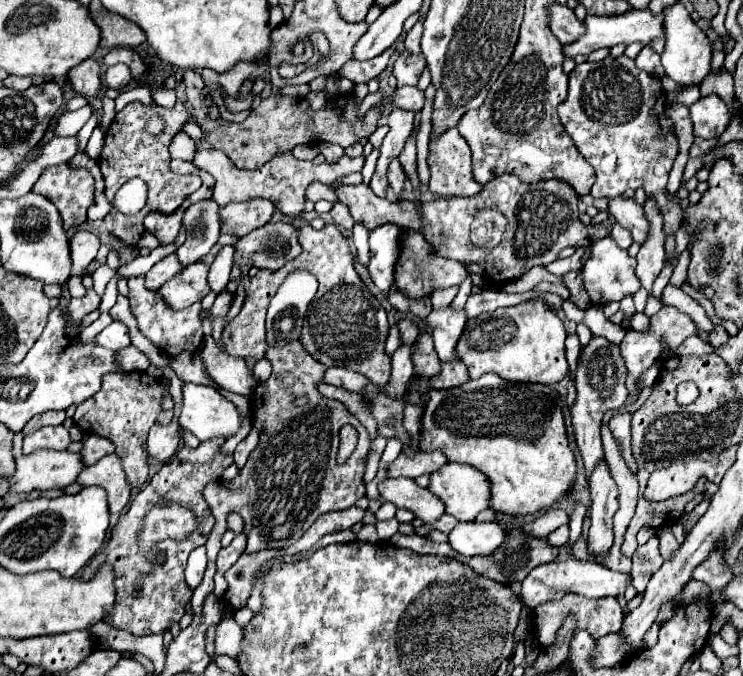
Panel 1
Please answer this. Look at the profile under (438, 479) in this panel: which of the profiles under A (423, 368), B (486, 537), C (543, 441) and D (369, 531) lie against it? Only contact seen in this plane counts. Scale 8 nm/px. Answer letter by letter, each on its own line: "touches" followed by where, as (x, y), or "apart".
A: apart
B: touches (466, 521)
C: touches (480, 472)
D: apart

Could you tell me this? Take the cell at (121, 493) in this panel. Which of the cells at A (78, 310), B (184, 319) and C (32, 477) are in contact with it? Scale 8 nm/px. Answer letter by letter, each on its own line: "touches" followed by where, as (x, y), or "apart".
A: apart
B: apart
C: touches (78, 473)

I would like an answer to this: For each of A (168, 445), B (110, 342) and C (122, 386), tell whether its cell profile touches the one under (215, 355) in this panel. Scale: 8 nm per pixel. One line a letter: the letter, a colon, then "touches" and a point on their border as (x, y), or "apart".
A: apart
B: apart
C: apart

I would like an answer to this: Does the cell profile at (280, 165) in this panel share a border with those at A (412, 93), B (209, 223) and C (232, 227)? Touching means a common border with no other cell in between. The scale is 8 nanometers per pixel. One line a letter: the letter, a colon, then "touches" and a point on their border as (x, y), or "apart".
A: apart
B: touches (215, 202)
C: touches (250, 199)

